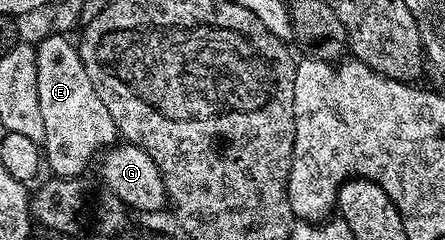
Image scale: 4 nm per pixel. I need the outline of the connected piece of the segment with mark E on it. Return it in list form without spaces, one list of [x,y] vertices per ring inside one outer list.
[[[53,35],[35,45],[38,110],[44,131],[42,156],[53,177],[79,177],[80,171],[92,159],[93,163],[101,150],[117,143],[118,133],[114,118],[110,118],[110,110],[102,106],[102,98],[98,98],[86,74],[86,66],[82,66],[79,47],[73,41],[71,44],[67,35]]]

